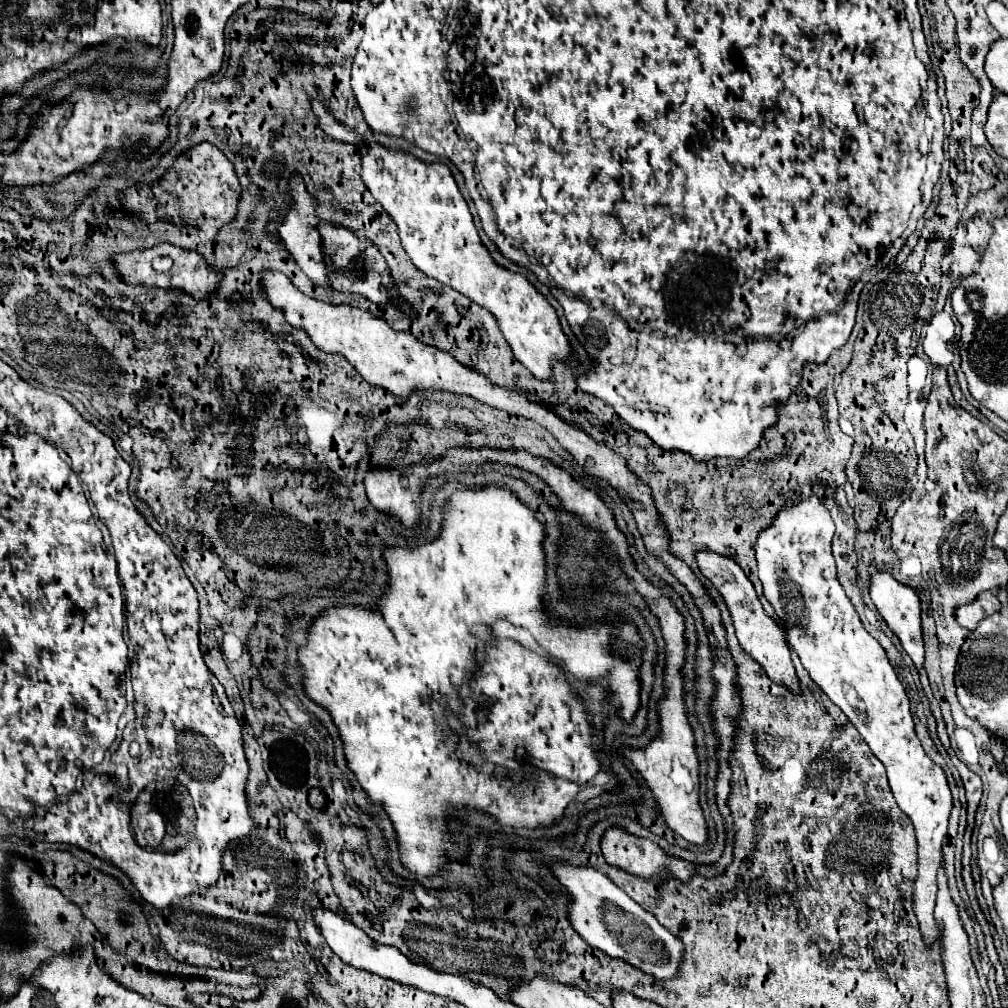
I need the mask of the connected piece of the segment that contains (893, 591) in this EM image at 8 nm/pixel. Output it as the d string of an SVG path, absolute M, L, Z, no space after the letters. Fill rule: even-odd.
M874 573L872 579L870 579L870 597L878 609L878 613L882 615L882 619L888 623L890 631L902 641L902 647L904 651L912 657L918 673L920 673L920 681L922 681L922 689L930 701L930 709L932 709L932 715L936 717L936 723L938 723L938 737L942 741L944 747L950 747L950 737L948 737L948 731L946 731L946 723L940 715L940 705L938 701L934 699L932 691L930 691L930 685L928 685L928 677L926 677L926 671L924 671L924 639L922 639L922 625L920 625L920 599L918 599L918 593L908 587L908 585L902 585L898 583L892 575L888 573Z

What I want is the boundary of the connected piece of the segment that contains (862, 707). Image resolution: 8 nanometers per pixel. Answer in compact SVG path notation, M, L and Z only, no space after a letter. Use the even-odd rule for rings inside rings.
M808 497L798 505L784 507L778 513L778 517L772 521L772 525L758 535L758 541L754 545L756 561L758 561L758 577L764 585L764 597L772 603L780 621L786 623L788 627L786 639L796 649L804 669L810 673L812 681L830 697L830 701L836 703L846 713L846 717L864 737L872 753L884 763L894 799L898 807L914 823L916 839L918 839L918 875L914 883L914 913L918 917L926 943L930 943L940 937L940 929L932 913L934 913L936 891L938 891L936 873L942 861L942 841L946 835L948 815L952 809L952 793L944 771L924 753L920 739L916 737L908 695L902 683L898 681L892 665L888 663L884 649L874 637L868 635L862 621L858 619L854 605L850 603L842 585L836 579L836 565L830 551L832 535L834 535L834 523L830 519L828 509L820 503L818 497Z

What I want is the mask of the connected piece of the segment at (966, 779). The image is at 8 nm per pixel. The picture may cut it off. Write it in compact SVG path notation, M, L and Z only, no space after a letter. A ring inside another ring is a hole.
M954 761L956 769L960 771L960 777L962 777L962 783L966 787L966 801L968 801L968 827L972 827L974 823L974 813L980 805L980 799L982 799L982 781L976 773L972 773L964 763L960 761Z

